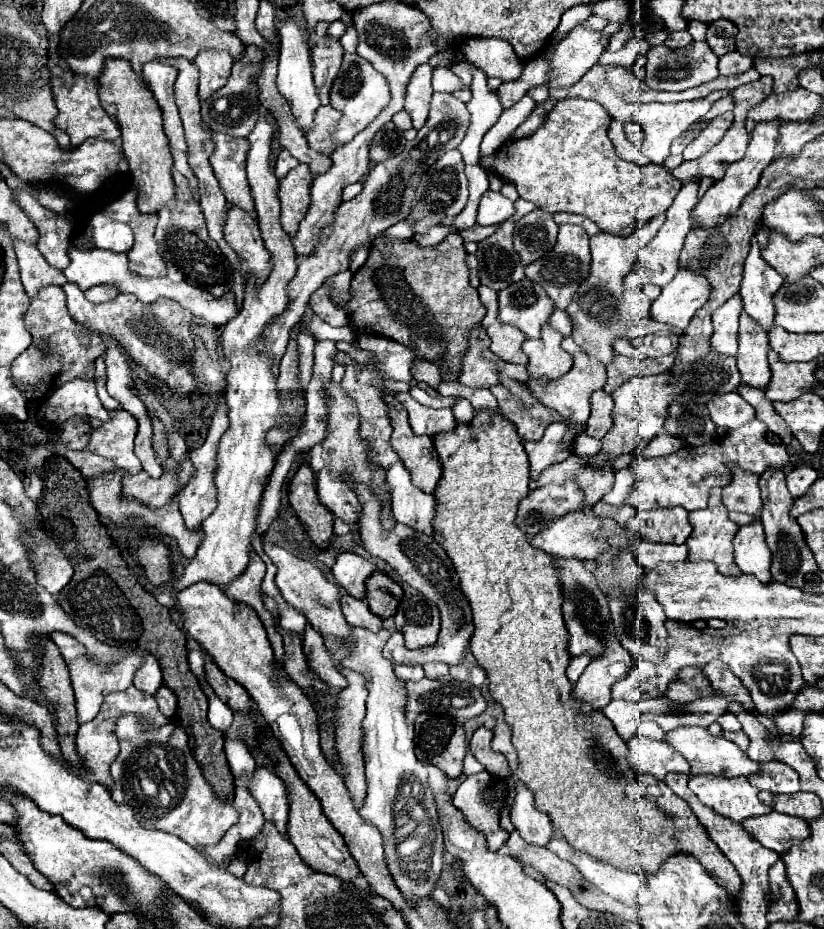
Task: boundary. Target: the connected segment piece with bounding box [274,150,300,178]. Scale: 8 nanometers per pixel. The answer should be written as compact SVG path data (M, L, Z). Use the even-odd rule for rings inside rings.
M282 150L280 154L278 154L278 160L276 160L276 168L274 168L274 174L278 176L278 178L284 178L292 168L296 168L300 162L296 160L296 158L292 158L286 150Z

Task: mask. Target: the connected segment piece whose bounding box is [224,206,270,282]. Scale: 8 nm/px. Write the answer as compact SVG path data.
M232 206L228 210L228 222L224 226L224 240L238 252L244 278L256 274L262 282L264 276L268 276L270 254L262 244L260 230L256 228L256 220L252 214Z

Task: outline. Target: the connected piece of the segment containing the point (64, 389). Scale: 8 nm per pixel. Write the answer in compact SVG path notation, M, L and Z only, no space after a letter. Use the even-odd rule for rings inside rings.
M76 378L58 386L44 402L44 408L40 412L40 420L44 424L60 424L72 416L100 418L104 422L110 420L110 414L104 410L96 396L94 380Z

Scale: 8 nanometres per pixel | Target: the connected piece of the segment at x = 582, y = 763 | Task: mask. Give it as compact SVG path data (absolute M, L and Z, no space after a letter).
M474 410L474 418L470 422L458 422L452 432L436 434L432 440L442 464L442 478L434 492L434 540L450 556L460 578L460 588L470 602L474 618L470 652L486 670L490 680L490 696L502 706L504 718L512 726L512 740L520 760L518 778L534 792L536 808L550 816L554 828L574 848L620 870L652 874L668 856L688 852L704 864L706 872L714 876L720 886L728 888L730 896L736 896L740 890L740 876L736 868L726 860L720 848L716 848L684 800L672 794L660 780L642 776L632 768L632 764L628 764L626 746L626 742L638 734L638 722L644 720L658 722L664 732L684 724L708 728L726 712L726 700L720 696L696 700L686 708L686 714L670 714L666 708L666 698L644 702L612 700L602 710L604 714L574 700L570 696L572 684L566 678L570 656L566 652L568 632L562 620L562 588L558 570L552 556L532 548L528 536L516 526L518 504L530 492L530 464L516 426L504 418L502 412Z

